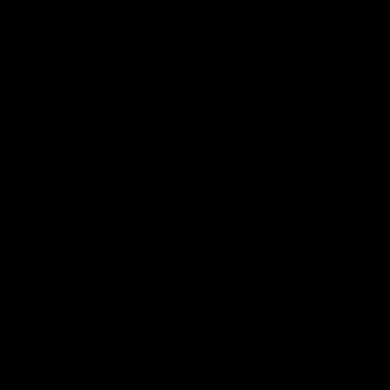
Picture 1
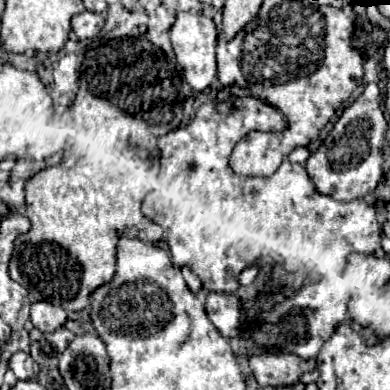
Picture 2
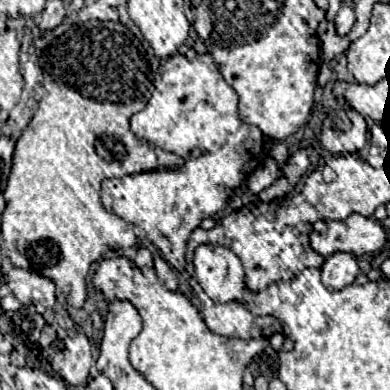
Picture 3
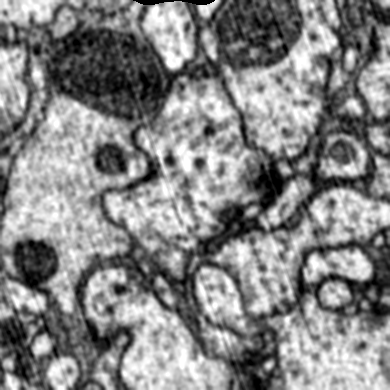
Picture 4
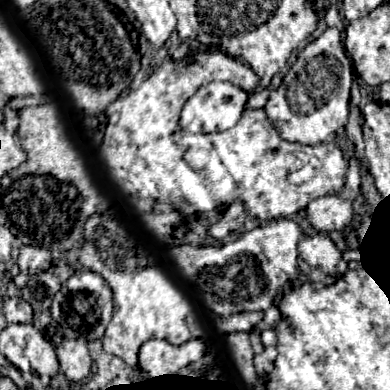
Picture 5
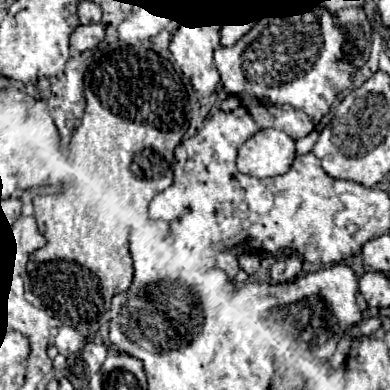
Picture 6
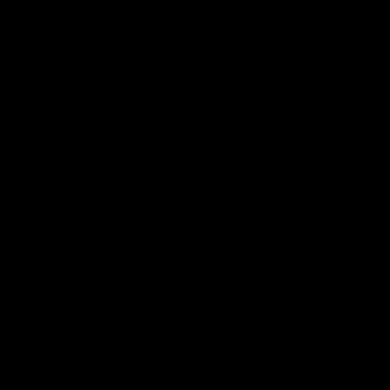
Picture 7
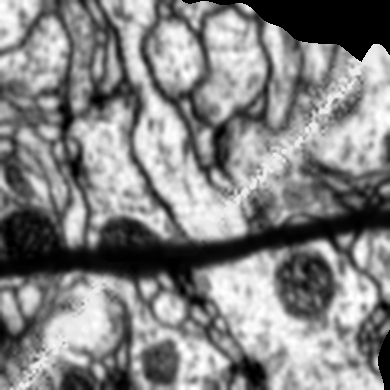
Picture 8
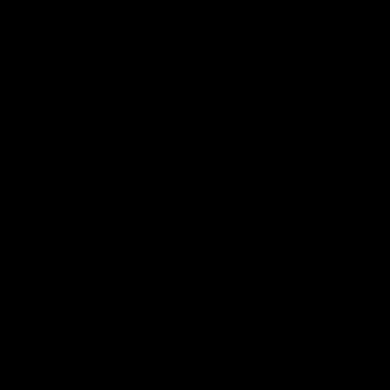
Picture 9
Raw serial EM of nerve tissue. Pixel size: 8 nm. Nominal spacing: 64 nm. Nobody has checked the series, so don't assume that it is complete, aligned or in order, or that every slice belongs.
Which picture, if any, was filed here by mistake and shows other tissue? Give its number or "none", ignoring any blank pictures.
8

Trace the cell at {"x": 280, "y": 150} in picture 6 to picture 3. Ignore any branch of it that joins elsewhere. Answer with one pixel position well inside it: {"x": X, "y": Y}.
{"x": 258, "y": 22}

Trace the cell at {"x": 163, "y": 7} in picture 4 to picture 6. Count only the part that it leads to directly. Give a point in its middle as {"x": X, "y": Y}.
{"x": 193, "y": 46}

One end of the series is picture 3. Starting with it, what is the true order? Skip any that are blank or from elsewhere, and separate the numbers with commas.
3, 4, 2, 5, 6

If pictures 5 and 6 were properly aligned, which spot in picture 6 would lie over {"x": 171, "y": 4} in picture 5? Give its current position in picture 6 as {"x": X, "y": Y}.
{"x": 217, "y": 55}

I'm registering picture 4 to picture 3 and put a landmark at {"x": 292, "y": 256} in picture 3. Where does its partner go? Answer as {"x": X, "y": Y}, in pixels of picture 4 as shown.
{"x": 288, "y": 282}

